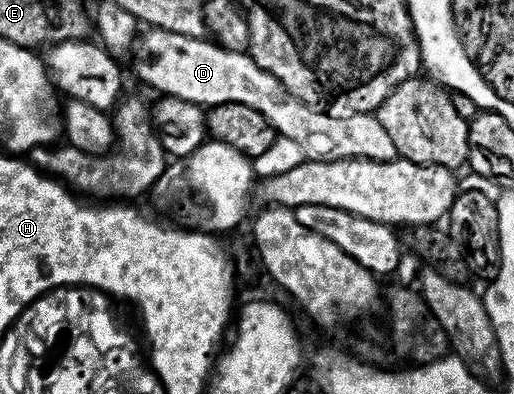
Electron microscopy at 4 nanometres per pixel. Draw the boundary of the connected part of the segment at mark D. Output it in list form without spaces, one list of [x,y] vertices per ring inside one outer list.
[[[153,27],[144,30],[143,35],[143,56],[139,59],[139,75],[151,87],[156,87],[159,93],[163,95],[172,95],[173,97],[181,97],[185,101],[193,101],[200,105],[214,105],[217,103],[240,103],[241,105],[249,105],[253,109],[257,109],[257,113],[261,113],[264,117],[275,126],[276,132],[280,136],[295,141],[297,145],[303,150],[304,156],[308,160],[338,160],[338,159],[371,159],[373,162],[389,162],[396,158],[397,152],[393,141],[389,137],[389,133],[385,133],[385,125],[381,125],[381,121],[374,114],[371,115],[351,115],[355,113],[347,113],[347,116],[342,119],[339,115],[326,115],[323,111],[314,111],[314,106],[311,103],[303,103],[296,95],[290,93],[281,86],[277,81],[277,77],[273,77],[269,73],[265,73],[265,69],[261,69],[254,61],[251,60],[250,55],[241,51],[230,51],[224,47],[220,47],[218,43],[212,41],[210,38],[204,37],[201,39],[194,39],[193,37],[181,37],[181,33],[173,33],[172,31],[163,31],[159,27]]]

